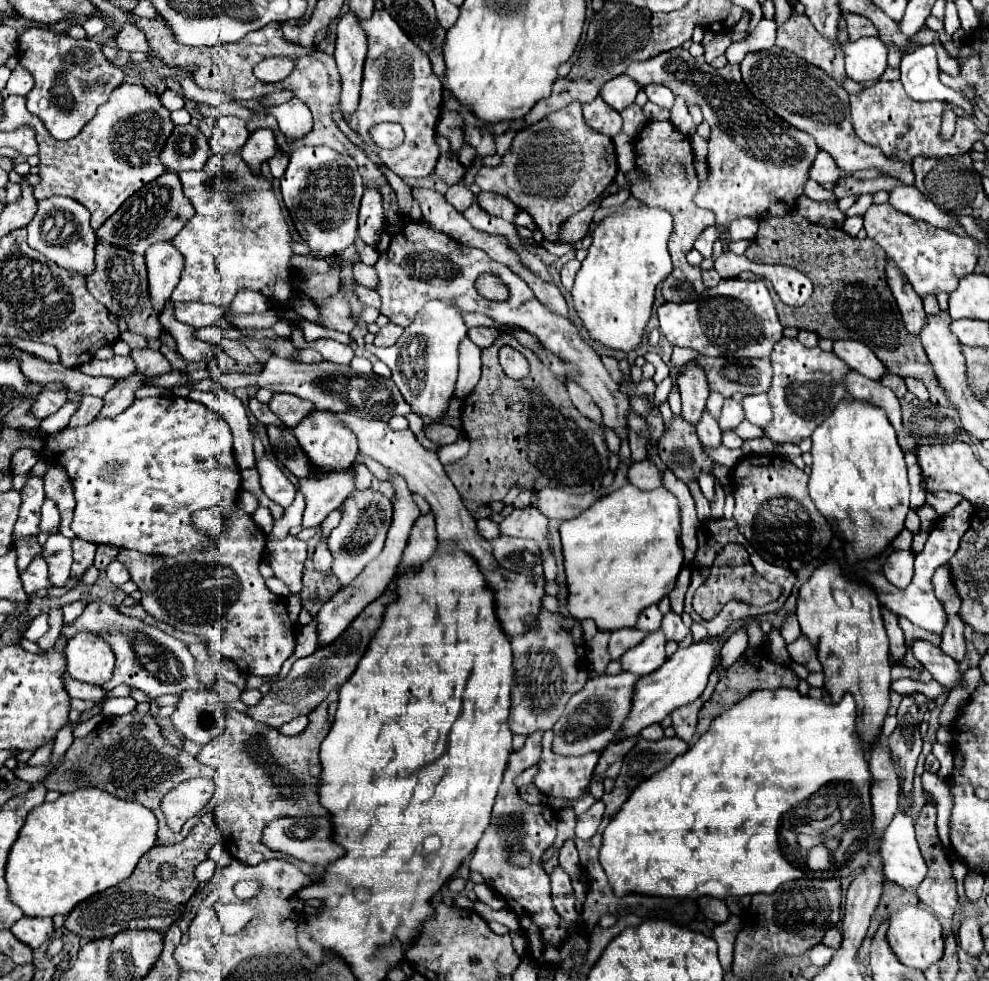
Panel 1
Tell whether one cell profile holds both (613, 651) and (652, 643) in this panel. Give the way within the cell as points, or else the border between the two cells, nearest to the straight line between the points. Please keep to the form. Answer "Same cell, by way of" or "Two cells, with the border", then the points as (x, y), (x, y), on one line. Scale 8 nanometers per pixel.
Two cells, with the border (620, 660), (620, 657), (626, 651), (635, 647), (647, 634)

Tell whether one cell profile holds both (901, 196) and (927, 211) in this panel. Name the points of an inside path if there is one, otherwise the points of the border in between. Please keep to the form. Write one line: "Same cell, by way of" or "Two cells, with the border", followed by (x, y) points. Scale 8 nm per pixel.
Same cell, by way of (913, 208)

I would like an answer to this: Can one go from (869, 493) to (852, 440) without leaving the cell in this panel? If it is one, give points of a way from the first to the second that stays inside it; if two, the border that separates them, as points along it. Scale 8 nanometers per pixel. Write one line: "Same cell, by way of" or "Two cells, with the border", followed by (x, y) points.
Same cell, by way of (869, 487)

